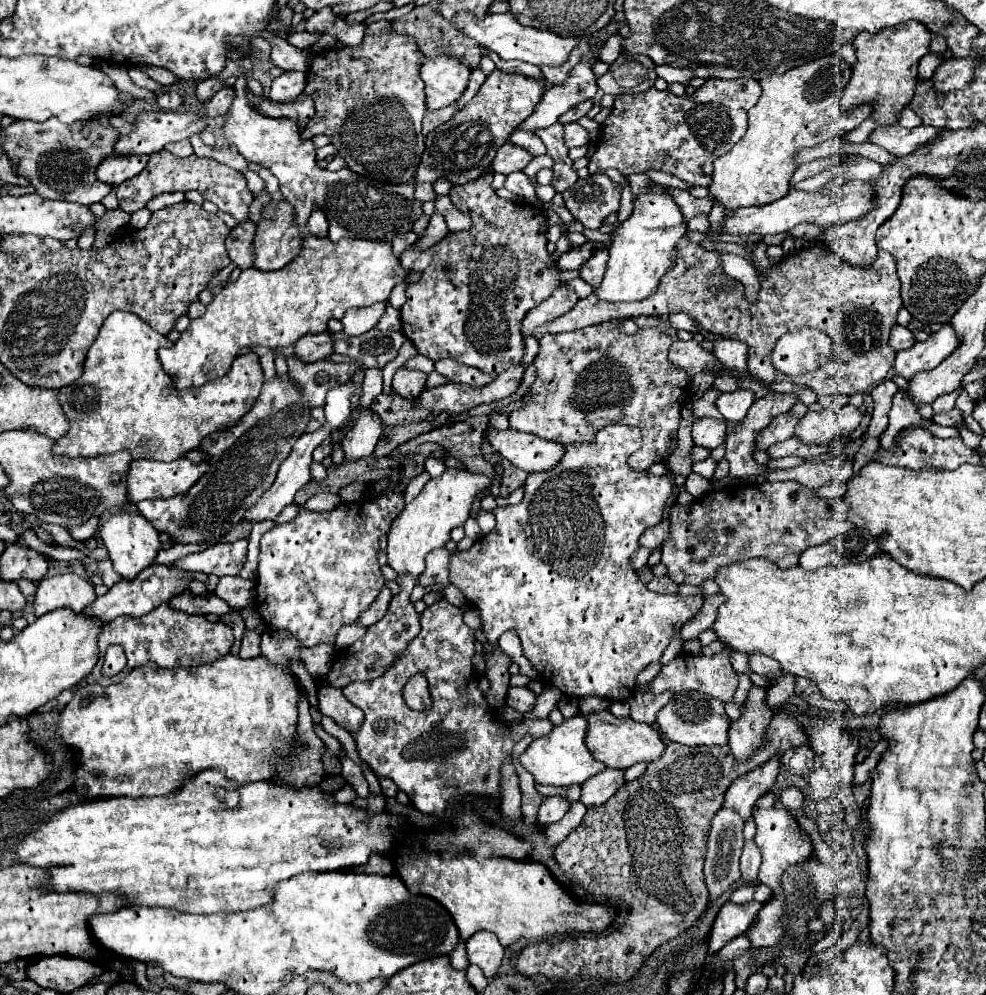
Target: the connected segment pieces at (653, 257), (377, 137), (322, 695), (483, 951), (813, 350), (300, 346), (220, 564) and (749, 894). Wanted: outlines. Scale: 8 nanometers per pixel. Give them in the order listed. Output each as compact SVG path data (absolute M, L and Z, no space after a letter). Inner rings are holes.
M657 189L655 193L639 195L635 199L633 215L617 229L611 245L611 257L601 285L595 287L595 295L601 301L609 303L651 297L651 293L655 293L655 289L659 287L663 273L669 273L671 265L675 265L675 245L685 233L687 225L683 221L683 215L665 191Z
M387 21L369 25L359 47L345 47L339 51L325 49L321 53L313 53L311 67L307 71L307 87L303 93L313 99L315 117L307 123L301 139L305 141L315 135L327 135L351 171L385 183L409 183L425 149L421 121L427 111L427 103L423 81L419 77L425 55L417 49L413 37L387 33L387 27Z
M319 683L317 699L319 699L319 711L331 717L339 727L347 731L355 731L361 725L363 713L343 697L341 689L335 689L333 685L327 683Z
M477 931L467 941L467 955L469 961L479 965L485 977L493 977L503 959L503 945L491 931Z
M811 327L791 329L779 337L771 363L785 375L801 375L821 367L831 355L831 339Z
M319 333L319 335L303 335L299 341L293 343L291 355L295 359L299 359L301 363L315 363L319 359L325 359L327 355L331 355L333 351L333 341L329 339L327 333Z
M239 539L235 543L217 543L201 553L177 559L171 565L175 569L203 571L223 577L223 575L237 575L245 563L245 557L247 557L247 539Z
M755 883L743 885L743 887L739 887L739 889L735 889L735 891L731 893L731 899L729 899L729 901L743 905L743 903L747 903L747 901L753 899L753 891L755 891Z

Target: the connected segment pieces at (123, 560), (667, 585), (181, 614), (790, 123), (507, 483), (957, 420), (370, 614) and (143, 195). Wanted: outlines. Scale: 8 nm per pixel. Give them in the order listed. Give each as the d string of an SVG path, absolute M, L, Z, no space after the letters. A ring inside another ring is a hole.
M115 511L109 513L99 531L97 531L99 539L103 541L103 545L109 551L109 557L113 561L113 569L123 577L123 579L133 579L139 571L143 571L145 567L153 565L153 559L157 555L157 551L161 549L159 543L159 533L153 529L153 525L149 521L145 521L139 513L125 513L125 511Z
M665 575L665 577L653 577L649 583L647 583L647 587L651 589L651 591L657 591L657 593L675 593L677 591L677 585Z
M159 605L153 611L145 613L143 617L117 617L115 621L107 623L101 633L99 633L99 663L93 667L91 675L87 675L87 683L99 683L99 685L111 685L111 683L119 683L123 681L135 667L145 665L149 661L161 665L161 667L187 667L187 665L197 665L201 661L209 663L215 661L217 657L229 653L229 647L233 643L233 631L229 625L225 625L223 621L211 623L209 619L205 619L203 615L189 615L185 611L177 611L171 609L169 605ZM111 643L119 643L123 645L125 653L127 653L127 667L115 675L115 677L103 677L101 675L101 661L103 661L103 653L107 649L107 645Z
M827 55L815 61L809 61L805 65L799 65L783 75L771 75L761 79L763 95L759 103L749 109L749 127L737 145L725 153L723 157L717 157L713 161L713 181L709 185L709 191L715 201L725 205L725 211L731 213L737 207L751 207L751 205L767 205L773 203L789 193L791 175L795 171L793 155L803 147L813 147L817 143L823 143L827 139L839 137L843 133L849 133L851 129L859 127L865 117L871 113L871 105L861 105L859 109L851 109L849 113L837 115L837 101L845 89L845 85L851 79L851 67L845 65L839 55Z
M501 459L501 467L503 467L503 473L501 473L501 491L499 491L499 495L509 497L515 489L519 489L523 485L527 473L523 473L523 469L515 469L507 459Z
M953 407L951 411L941 411L941 413L933 413L933 421L937 425L951 425L951 427L961 427L963 425L963 413Z
M383 587L381 593L377 595L377 599L371 603L371 607L369 607L365 613L359 615L357 625L361 625L361 627L369 627L369 625L373 625L375 621L379 621L379 619L387 613L387 607L389 607L391 597L393 597L393 593L391 593L387 587Z
M159 151L159 153L151 155L143 173L139 173L131 181L125 181L123 185L117 187L117 199L119 199L119 207L123 211L135 213L139 209L143 209L147 205L147 201L151 201L153 197L157 197L161 193L189 191L189 189L199 191L207 201L215 203L219 207L219 211L233 215L237 219L237 223L243 223L249 219L249 206L254 200L254 196L247 189L245 177L239 171L217 163L215 159L205 159L205 157L197 157L197 155L191 155L185 159L175 157L169 151Z

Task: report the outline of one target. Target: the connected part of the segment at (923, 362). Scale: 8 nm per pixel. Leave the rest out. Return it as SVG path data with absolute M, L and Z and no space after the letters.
M945 325L937 333L933 333L927 341L915 343L911 349L899 351L895 357L895 373L905 377L907 381L921 371L935 369L947 355L951 355L957 347L957 335L951 325Z

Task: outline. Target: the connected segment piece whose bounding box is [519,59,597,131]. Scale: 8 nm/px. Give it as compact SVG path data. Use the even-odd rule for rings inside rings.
M585 59L573 67L569 79L563 85L555 85L545 91L535 113L529 119L525 119L519 125L519 129L535 131L539 127L549 127L549 125L557 123L557 119L565 111L575 107L577 103L593 99L595 93L597 93L597 83L595 83L595 75L591 71L591 61Z

